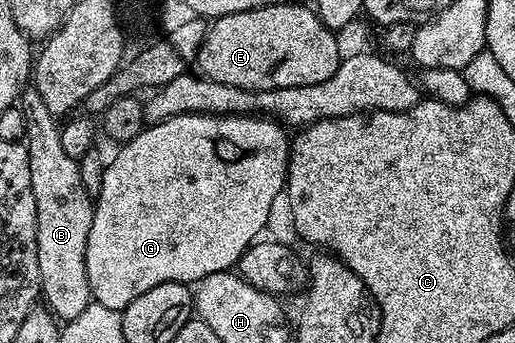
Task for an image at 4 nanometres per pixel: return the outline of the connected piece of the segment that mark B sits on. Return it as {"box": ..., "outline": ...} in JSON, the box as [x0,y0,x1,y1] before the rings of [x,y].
{"box":[17,87,95,323],"outline":[[[27,87],[20,92],[17,108],[25,119],[25,144],[29,155],[29,171],[37,219],[37,267],[41,297],[46,308],[50,309],[60,322],[66,323],[77,318],[77,315],[93,302],[87,274],[87,240],[89,227],[93,227],[95,202],[87,193],[84,183],[81,183],[78,160],[70,158],[61,145],[60,122],[55,122],[58,121],[56,114],[51,113],[49,107],[45,107],[45,99],[41,99],[35,88]]]}

